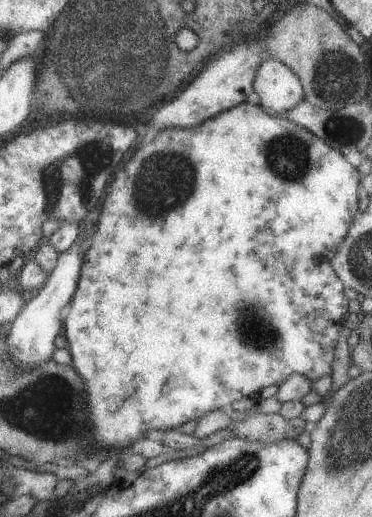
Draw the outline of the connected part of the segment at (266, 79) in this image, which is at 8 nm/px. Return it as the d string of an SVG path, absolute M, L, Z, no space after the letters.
M262 59L256 68L252 90L264 111L282 114L303 99L299 78L278 60Z

